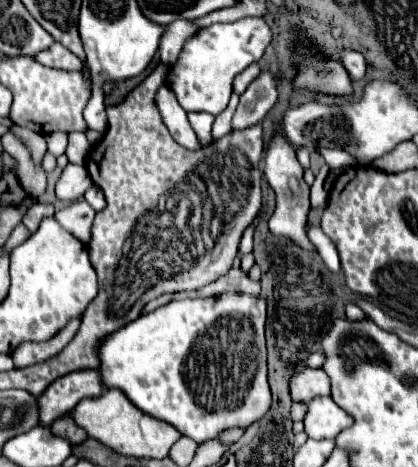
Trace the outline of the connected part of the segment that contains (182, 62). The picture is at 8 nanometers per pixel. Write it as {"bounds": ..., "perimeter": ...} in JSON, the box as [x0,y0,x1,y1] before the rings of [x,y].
{"bounds":[166,20,272,116],"perimeter":[[[238,20],[204,28],[186,40],[176,64],[168,72],[166,84],[186,112],[210,112],[216,116],[228,106],[234,76],[260,60],[270,42],[272,32],[264,30],[264,20]]]}

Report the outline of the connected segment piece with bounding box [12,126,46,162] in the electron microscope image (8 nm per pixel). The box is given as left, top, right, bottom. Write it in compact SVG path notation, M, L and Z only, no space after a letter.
M12 126L12 132L32 150L34 160L40 162L42 156L44 156L44 152L46 152L46 140L44 140L44 136L38 134L38 132L32 132L28 128L20 128L20 126Z

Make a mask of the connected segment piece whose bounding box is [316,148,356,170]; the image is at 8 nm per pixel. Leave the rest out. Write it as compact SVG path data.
M316 148L316 152L320 152L322 156L324 156L324 160L328 162L328 166L330 166L330 170L332 168L340 168L340 166L346 166L346 164L350 164L350 166L354 166L356 162L354 162L354 158L350 158L350 154L346 152L342 152L342 150L336 150L336 148Z

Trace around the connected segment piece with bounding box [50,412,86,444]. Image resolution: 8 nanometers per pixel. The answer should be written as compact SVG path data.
M72 412L56 418L56 422L54 422L50 428L52 428L52 432L58 434L58 436L64 436L64 438L68 436L68 440L70 440L72 444L80 444L80 440L86 438L84 428L80 428L80 426L72 420Z

